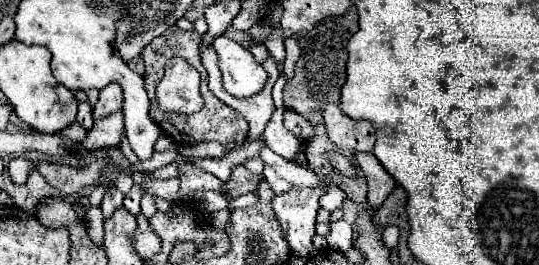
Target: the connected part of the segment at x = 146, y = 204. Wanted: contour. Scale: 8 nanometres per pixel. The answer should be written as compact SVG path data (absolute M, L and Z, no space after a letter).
M143 193L143 197L141 197L141 213L143 213L147 219L151 219L151 217L153 217L153 213L157 213L155 197L153 197L153 195Z

